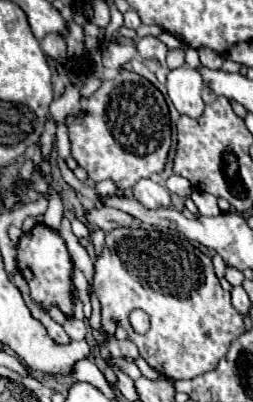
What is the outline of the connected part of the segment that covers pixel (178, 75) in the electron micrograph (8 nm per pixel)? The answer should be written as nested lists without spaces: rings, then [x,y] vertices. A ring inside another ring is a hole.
[[[187,49],[185,51],[185,63],[179,69],[173,69],[167,75],[167,93],[173,101],[175,109],[181,115],[187,115],[191,119],[199,119],[205,103],[201,99],[203,79],[201,79],[201,61],[199,53]]]

